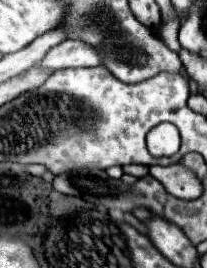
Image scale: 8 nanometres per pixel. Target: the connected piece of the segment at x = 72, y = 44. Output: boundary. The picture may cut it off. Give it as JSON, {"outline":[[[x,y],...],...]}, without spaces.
{"outline":[[[65,40],[53,46],[47,56],[35,64],[37,68],[45,70],[61,70],[61,68],[79,68],[79,66],[97,66],[101,62],[97,50],[85,42]]]}

